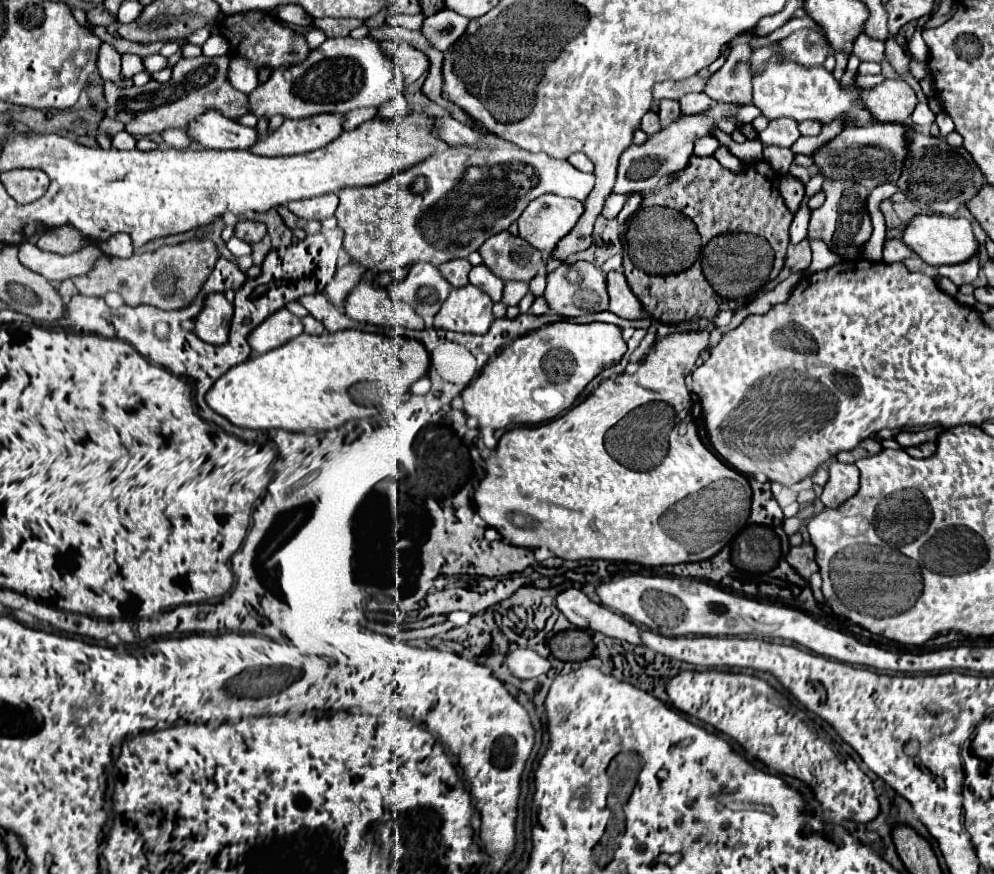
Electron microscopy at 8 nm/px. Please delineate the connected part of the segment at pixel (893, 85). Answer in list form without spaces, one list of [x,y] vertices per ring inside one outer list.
[[[887,79],[881,85],[867,91],[863,99],[867,111],[875,115],[875,121],[907,121],[917,105],[915,91],[899,79]]]

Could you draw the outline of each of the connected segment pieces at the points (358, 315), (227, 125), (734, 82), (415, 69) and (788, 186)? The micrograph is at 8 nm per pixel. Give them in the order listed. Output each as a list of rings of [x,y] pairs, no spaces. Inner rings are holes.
[[[361,281],[345,303],[345,315],[357,323],[371,323],[379,327],[423,329],[423,319],[411,311],[403,301],[393,301],[387,289],[375,289],[371,283]]]
[[[207,111],[191,123],[191,137],[207,149],[249,149],[259,139],[257,129],[245,127],[223,117],[219,111]]]
[[[733,45],[725,65],[711,75],[705,93],[719,103],[751,103],[751,73],[747,59],[751,55],[749,45]]]
[[[381,41],[381,47],[401,67],[407,85],[417,81],[429,69],[429,59],[407,41]]]
[[[785,175],[785,177],[781,179],[779,189],[781,189],[781,195],[783,195],[783,199],[785,199],[787,209],[789,209],[791,213],[797,213],[801,201],[803,201],[803,197],[805,197],[805,187],[803,187],[803,183],[797,181],[795,177]]]

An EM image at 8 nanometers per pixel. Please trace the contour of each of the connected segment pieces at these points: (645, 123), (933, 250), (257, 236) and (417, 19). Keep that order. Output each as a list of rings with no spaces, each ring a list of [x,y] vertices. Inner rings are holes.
[[[649,111],[643,119],[641,119],[641,129],[651,137],[651,135],[655,135],[659,129],[661,129],[661,125],[659,125],[659,117],[657,117],[657,113],[653,113],[653,111]]]
[[[917,215],[909,225],[903,229],[905,243],[929,265],[957,265],[965,263],[973,255],[977,255],[977,239],[973,237],[971,223],[959,217],[945,217],[945,215]]]
[[[239,221],[235,225],[235,237],[247,241],[247,243],[259,243],[267,233],[267,227],[263,223],[255,223],[255,221]]]
[[[419,13],[419,15],[393,15],[393,17],[387,17],[387,23],[399,25],[405,29],[419,29],[423,25],[423,19],[425,19],[423,13]]]

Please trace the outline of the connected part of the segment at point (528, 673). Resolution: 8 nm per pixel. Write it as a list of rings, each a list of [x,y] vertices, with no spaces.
[[[515,649],[507,655],[505,661],[507,661],[511,673],[519,679],[533,679],[551,669],[549,659],[541,657],[539,653],[531,651],[531,649]]]

